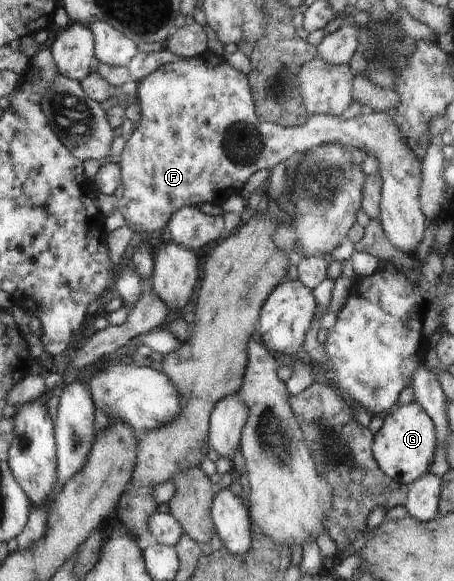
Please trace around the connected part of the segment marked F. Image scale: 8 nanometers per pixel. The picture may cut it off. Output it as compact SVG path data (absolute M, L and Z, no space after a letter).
M208 49L204 51L203 55L198 55L198 57L186 57L186 59L176 59L172 63L166 63L163 67L156 69L153 73L150 73L141 82L137 83L134 87L134 92L138 98L140 104L140 121L135 125L133 133L128 138L126 145L121 153L121 155L116 159L117 164L120 167L121 173L121 183L124 187L123 194L120 199L116 195L104 195L96 194L94 199L94 205L98 209L99 213L102 213L105 217L109 218L112 213L116 212L116 209L120 211L123 215L126 223L131 222L137 231L144 231L146 234L162 234L167 228L168 221L170 217L185 206L197 206L200 203L211 203L222 207L222 205L235 193L239 193L245 187L245 184L251 181L251 176L256 173L259 169L272 169L274 165L282 163L282 161L287 162L289 159L296 158L298 155L304 154L306 151L318 147L322 143L340 143L340 145L350 145L350 147L356 147L356 149L362 149L366 151L368 155L372 155L378 160L378 175L382 179L381 187L381 199L380 199L380 216L379 220L382 225L382 229L386 235L386 239L390 241L390 245L395 247L397 250L403 251L409 256L413 257L416 249L422 243L424 237L424 231L426 227L426 217L420 209L420 201L418 201L418 195L420 195L420 181L422 181L422 175L420 175L420 163L421 159L416 157L416 153L410 149L410 145L404 141L398 125L394 123L394 119L384 112L373 112L362 113L352 119L345 119L342 116L333 117L330 115L317 114L307 117L306 123L304 125L298 125L298 127L281 127L276 123L269 123L266 121L261 121L258 119L255 113L255 107L253 105L252 89L250 88L250 83L246 74L233 69L228 63L222 59L222 55L214 53Z

